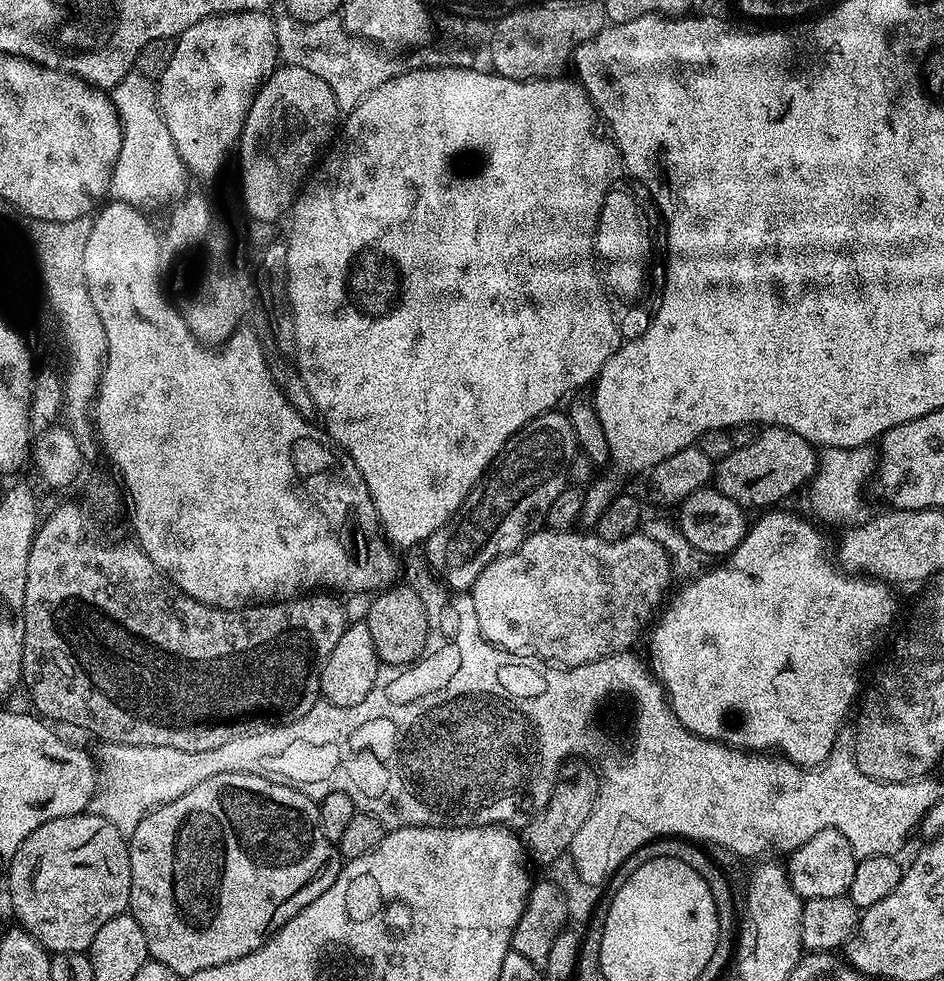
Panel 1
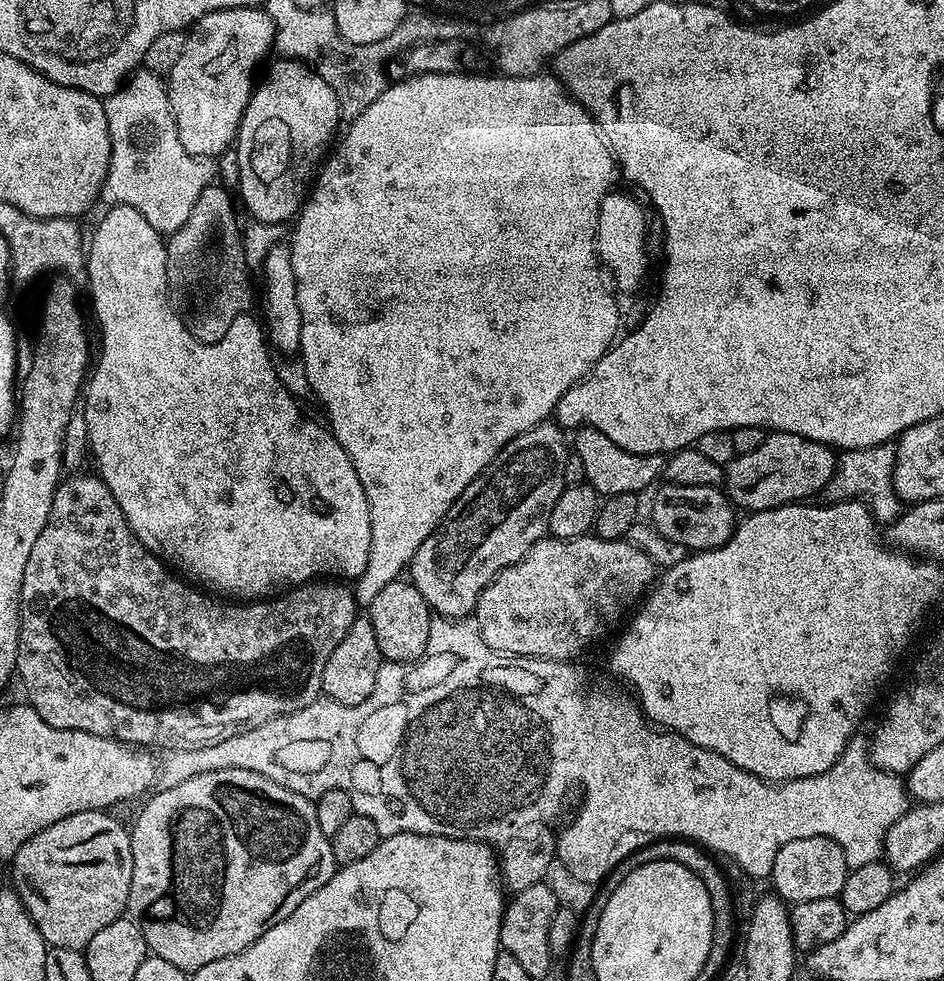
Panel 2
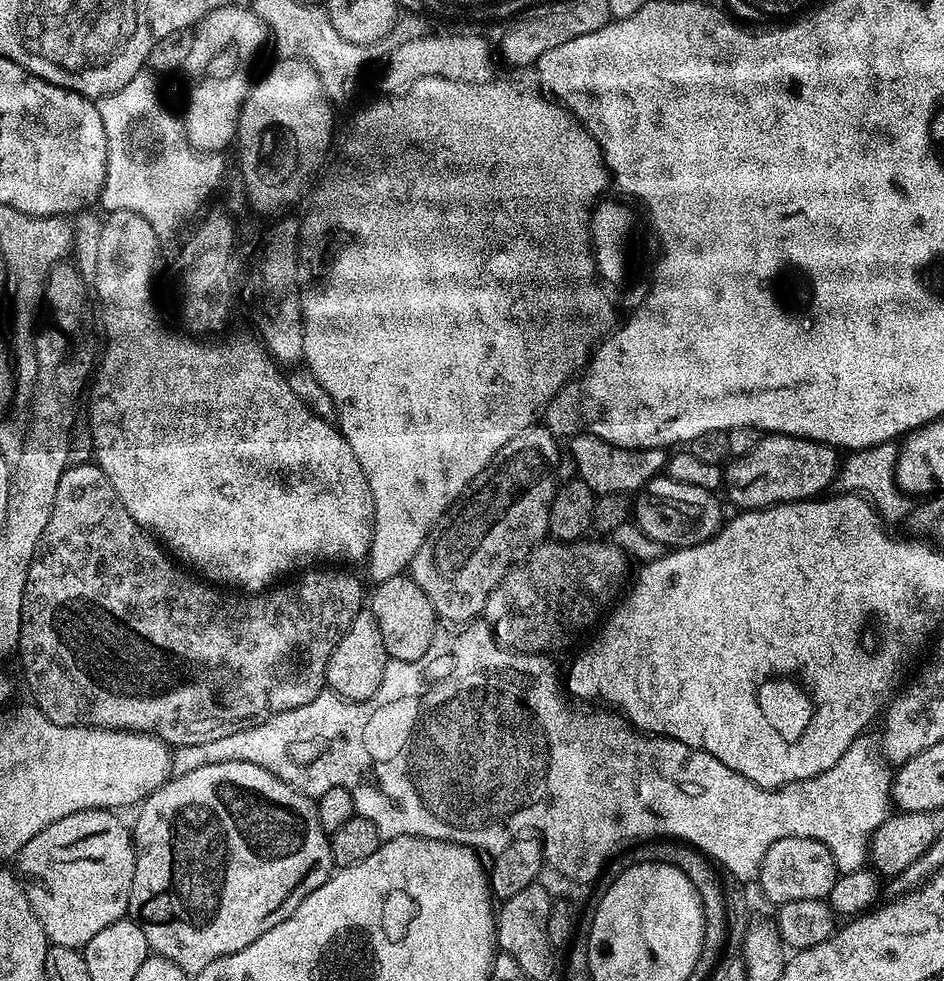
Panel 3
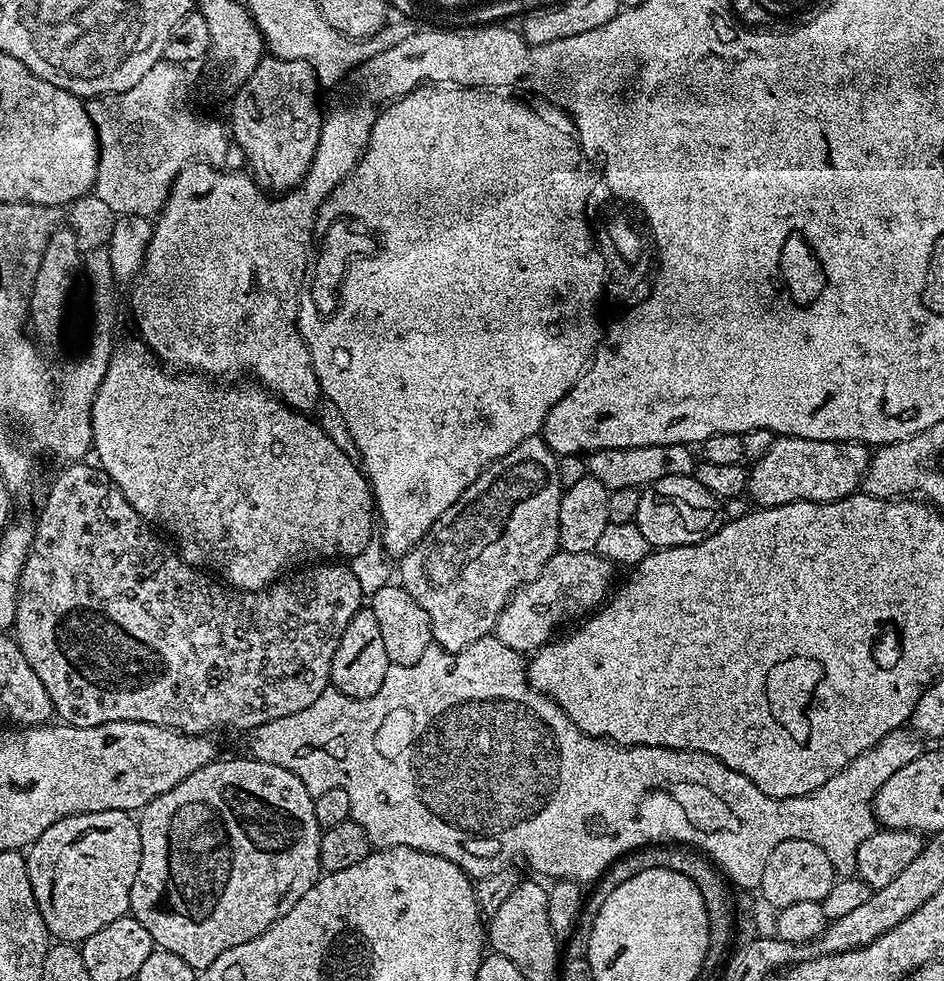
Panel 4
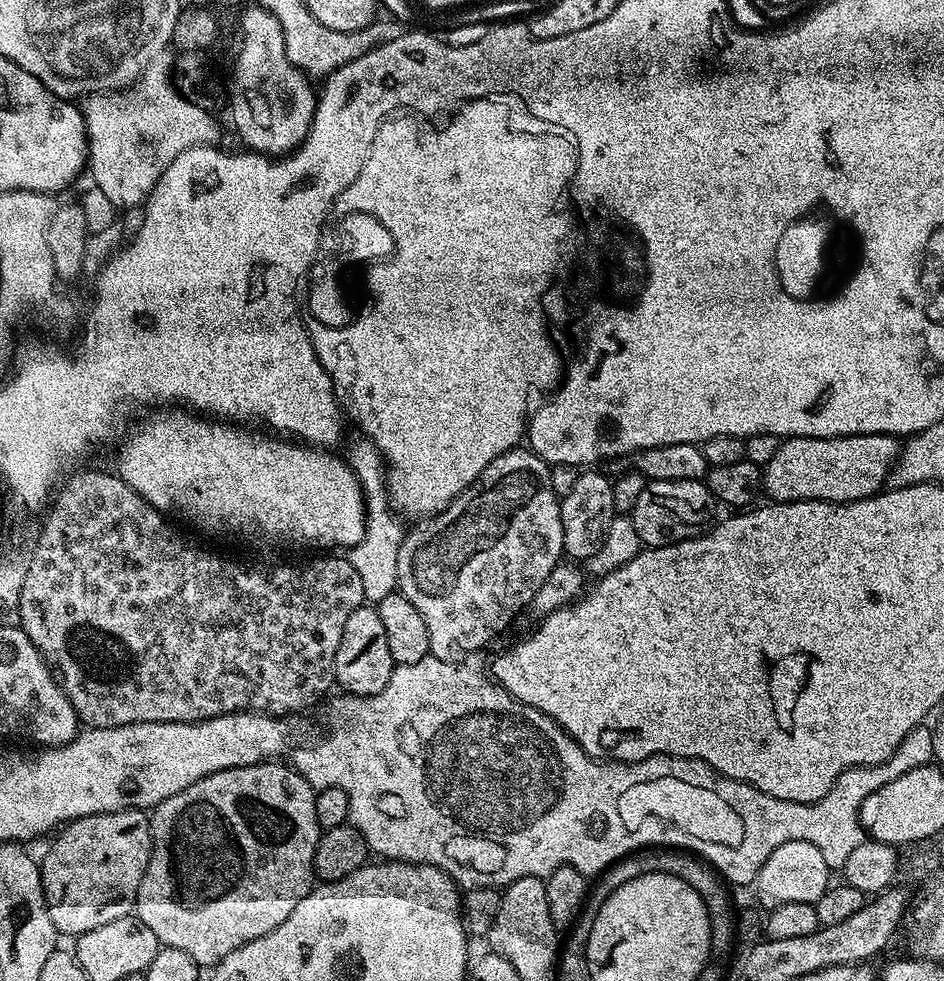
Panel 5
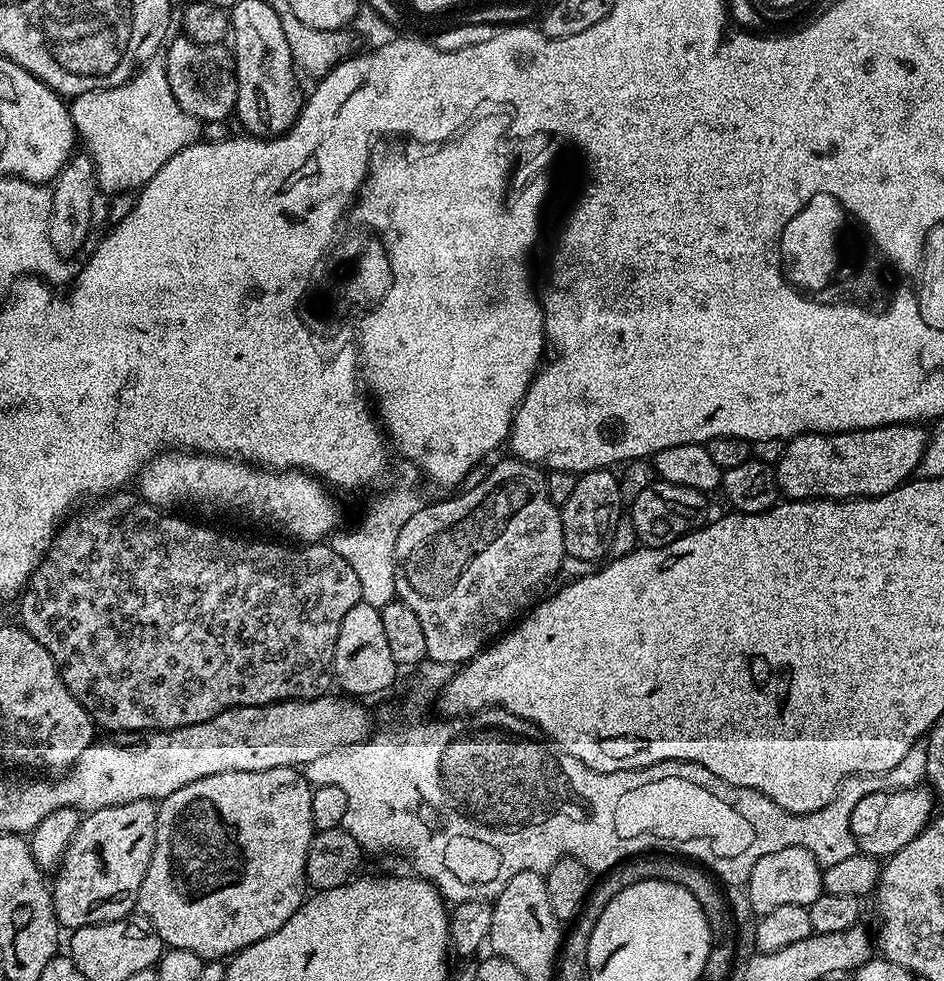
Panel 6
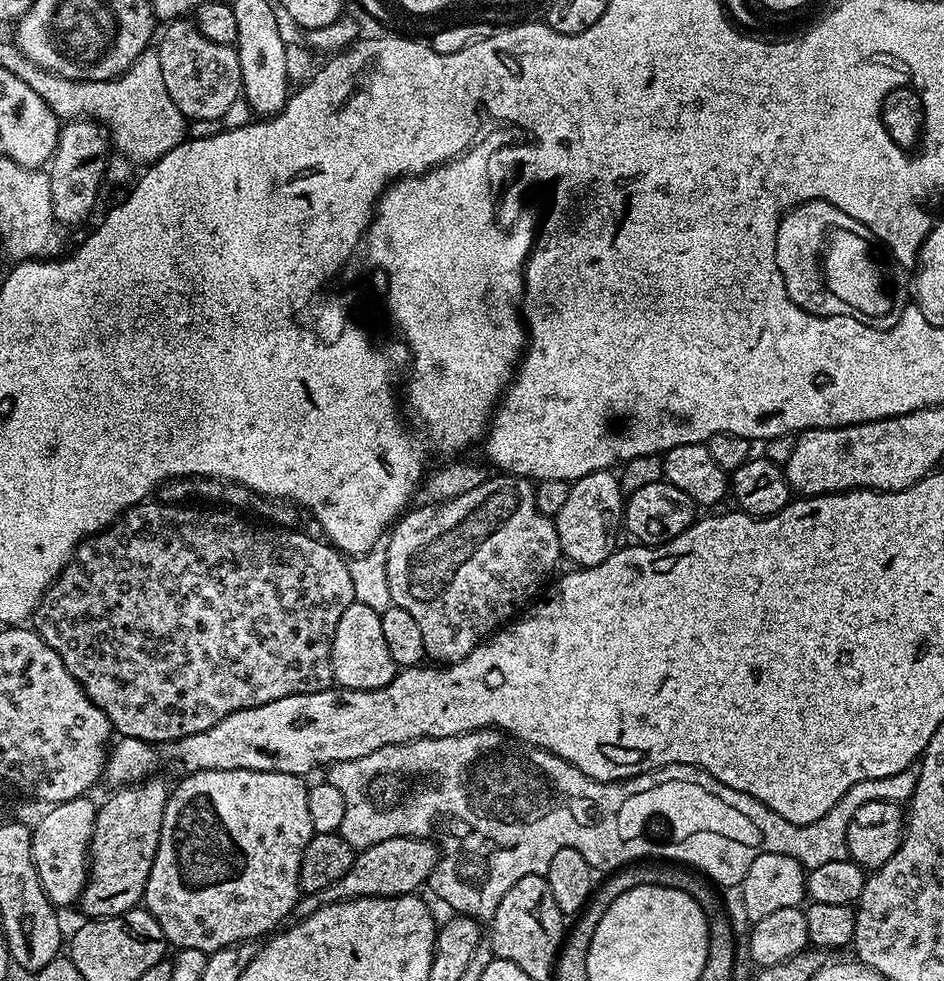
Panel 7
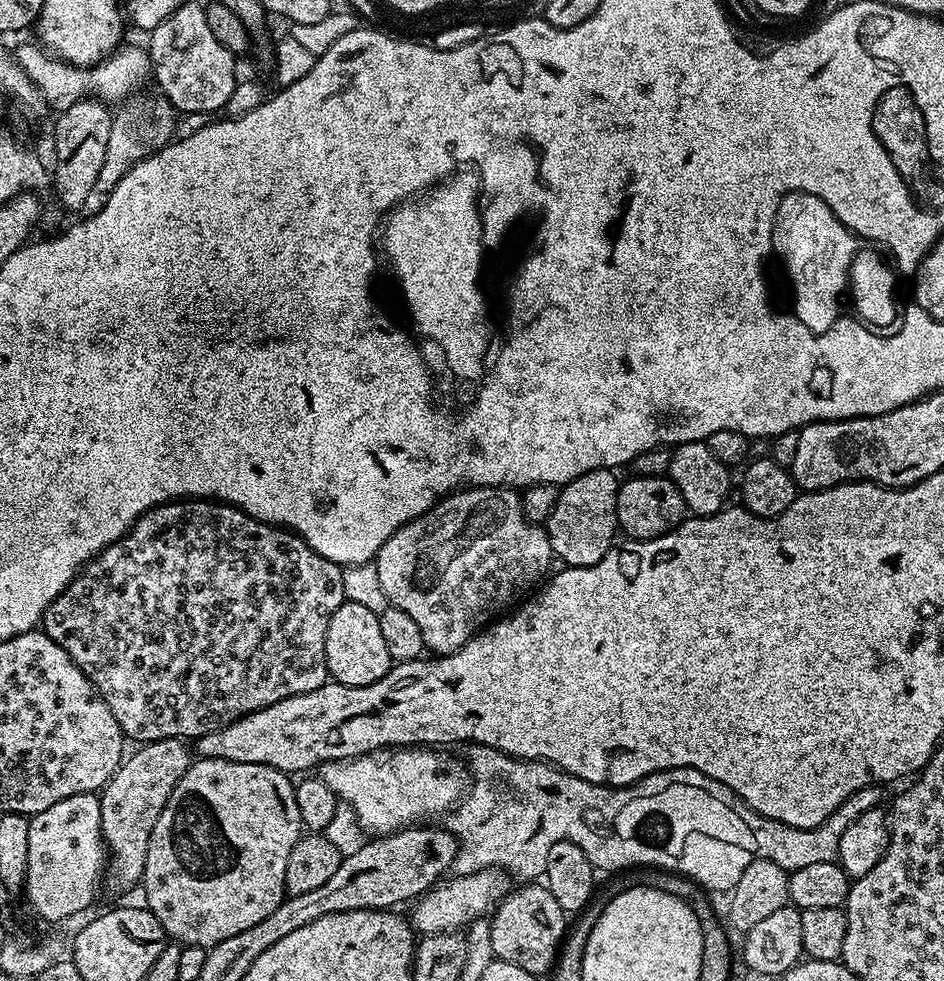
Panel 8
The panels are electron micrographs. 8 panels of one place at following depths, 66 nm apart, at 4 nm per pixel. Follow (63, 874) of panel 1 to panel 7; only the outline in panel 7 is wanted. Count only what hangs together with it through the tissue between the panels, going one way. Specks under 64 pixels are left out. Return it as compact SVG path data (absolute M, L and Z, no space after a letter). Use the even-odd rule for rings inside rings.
M156 779L117 787L113 791L116 793L97 807L96 828L88 850L88 880L78 901L85 917L120 916L143 901L150 866L154 866L154 854L158 850L162 814L170 795L170 784Z

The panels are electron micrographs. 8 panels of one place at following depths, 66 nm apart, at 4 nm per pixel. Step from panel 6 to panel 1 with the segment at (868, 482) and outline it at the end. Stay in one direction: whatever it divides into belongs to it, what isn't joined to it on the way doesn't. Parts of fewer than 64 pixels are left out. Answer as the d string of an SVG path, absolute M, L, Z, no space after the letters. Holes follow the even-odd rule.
M768 426L757 435L750 446L733 448L732 453L714 468L714 484L726 498L730 498L745 510L768 510L780 506L787 496L803 489L816 472L817 449L802 434L794 434L789 428Z

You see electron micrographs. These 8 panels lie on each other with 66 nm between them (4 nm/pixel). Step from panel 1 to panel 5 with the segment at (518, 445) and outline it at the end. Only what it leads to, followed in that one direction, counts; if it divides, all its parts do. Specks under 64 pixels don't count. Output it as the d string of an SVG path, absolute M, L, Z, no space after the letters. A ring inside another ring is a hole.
M517 446L510 449L506 454L494 458L494 462L490 462L490 466L486 466L482 470L479 480L473 482L446 511L431 517L425 523L428 525L420 533L409 531L405 535L397 556L398 590L406 598L410 598L410 602L414 602L418 614L422 614L422 618L426 622L426 630L430 634L428 650L431 655L437 656L439 660L452 660L463 657L460 656L463 652L476 652L479 648L486 647L499 632L507 630L508 623L523 608L527 609L531 605L534 594L540 589L542 582L546 582L546 578L550 578L550 574L555 570L556 565L561 563L562 557L565 555L564 543L562 542L560 501L561 497L554 494L554 486L550 486L549 464L527 447Z

